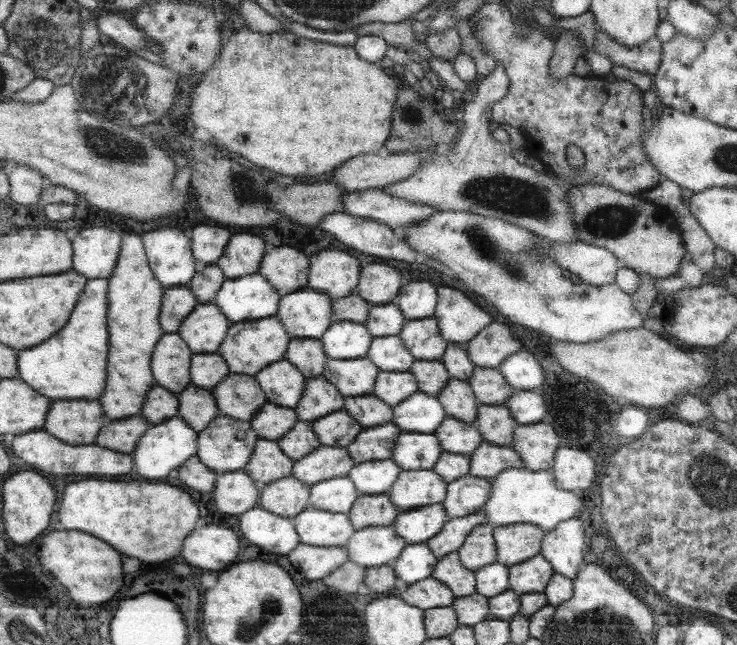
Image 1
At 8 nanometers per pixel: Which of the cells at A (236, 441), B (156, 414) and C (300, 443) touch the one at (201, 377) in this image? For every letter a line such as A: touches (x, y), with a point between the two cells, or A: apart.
A: apart
B: apart
C: apart

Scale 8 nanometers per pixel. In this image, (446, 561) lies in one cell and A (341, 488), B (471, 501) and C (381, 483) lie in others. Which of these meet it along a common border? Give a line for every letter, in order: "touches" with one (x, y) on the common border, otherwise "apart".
A: apart
B: apart
C: apart

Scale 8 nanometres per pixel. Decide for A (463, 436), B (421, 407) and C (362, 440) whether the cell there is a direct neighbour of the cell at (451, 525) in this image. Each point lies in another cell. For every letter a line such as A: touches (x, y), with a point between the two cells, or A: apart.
A: apart
B: apart
C: apart

